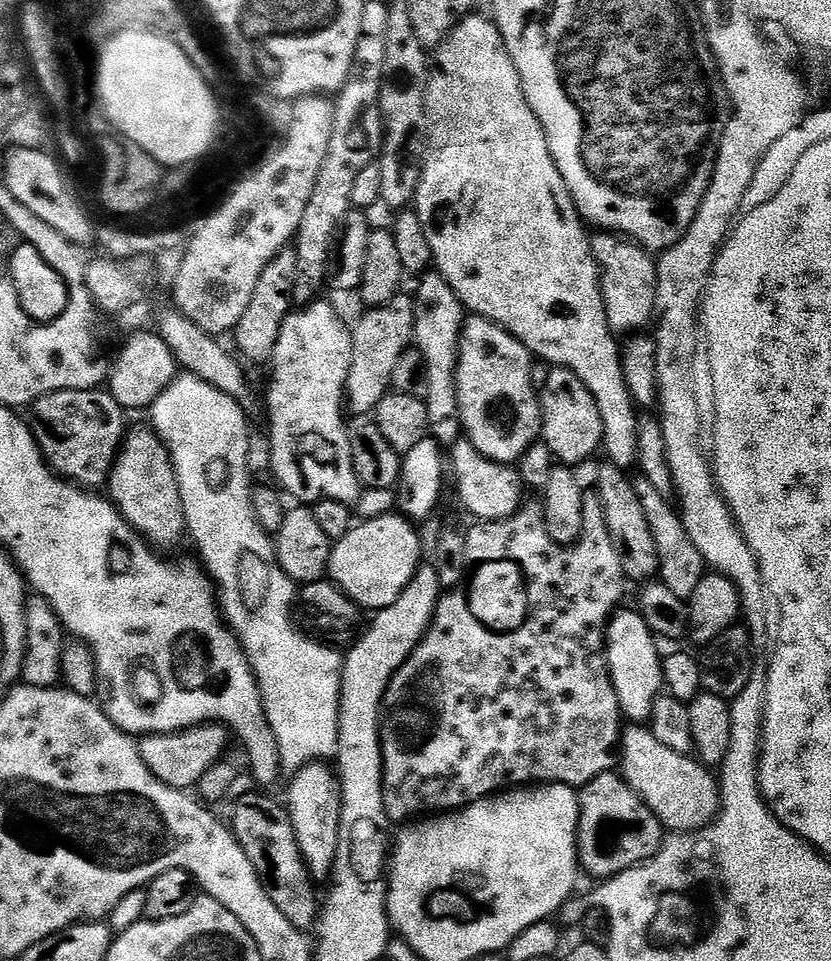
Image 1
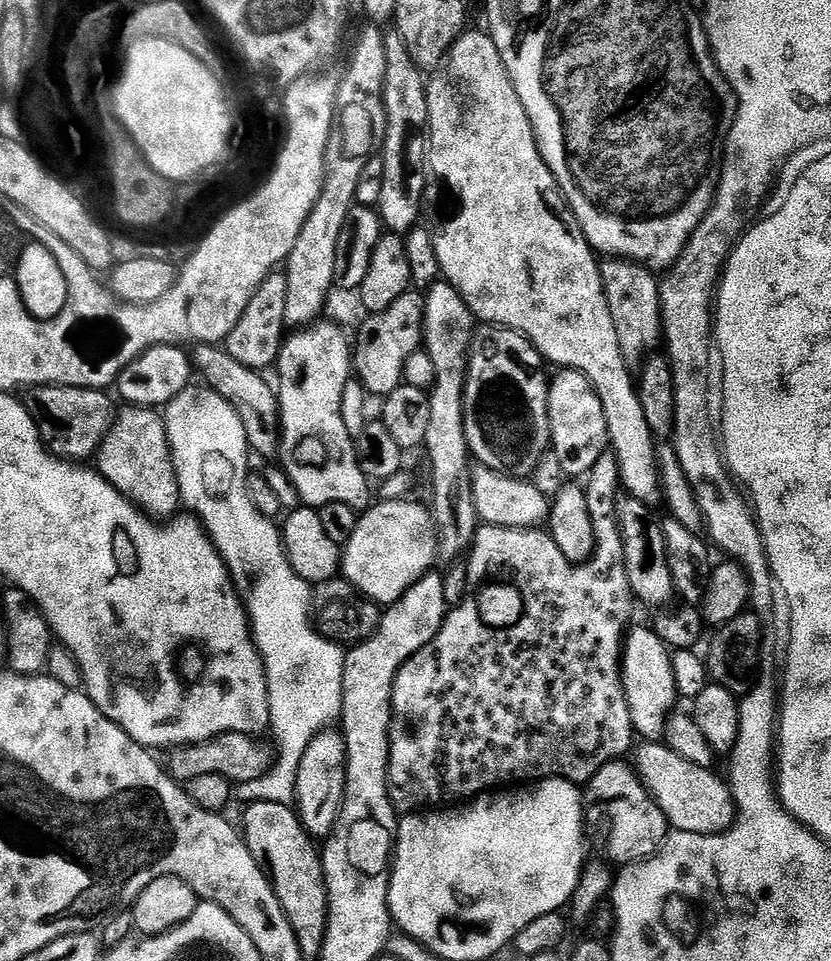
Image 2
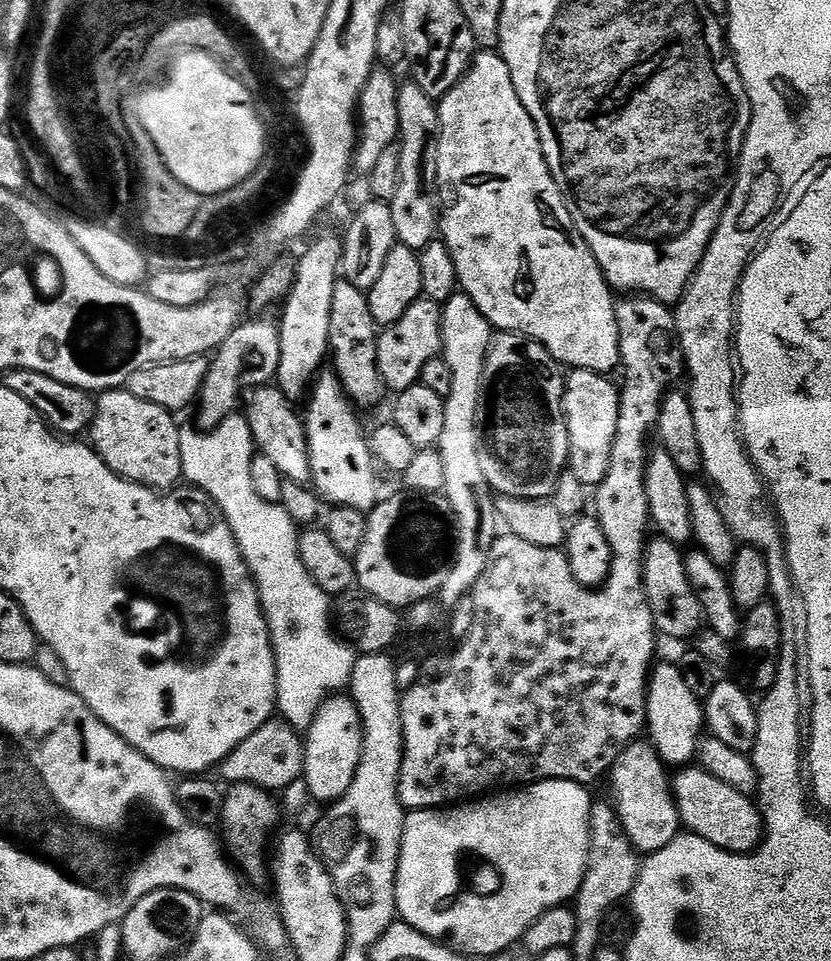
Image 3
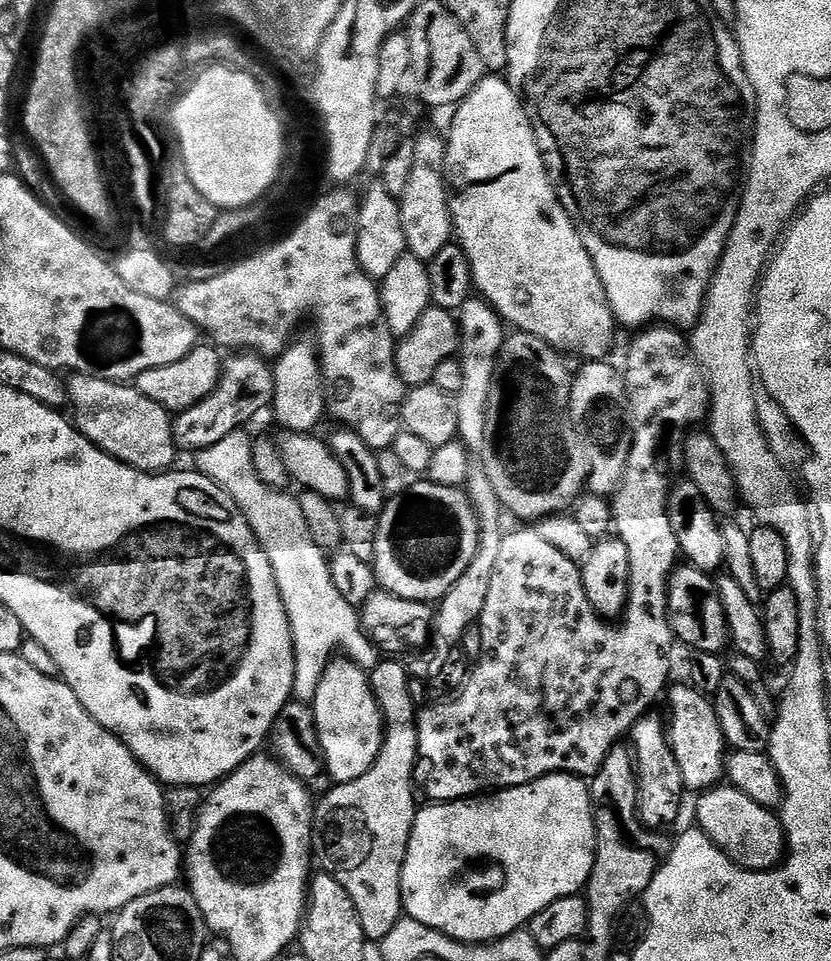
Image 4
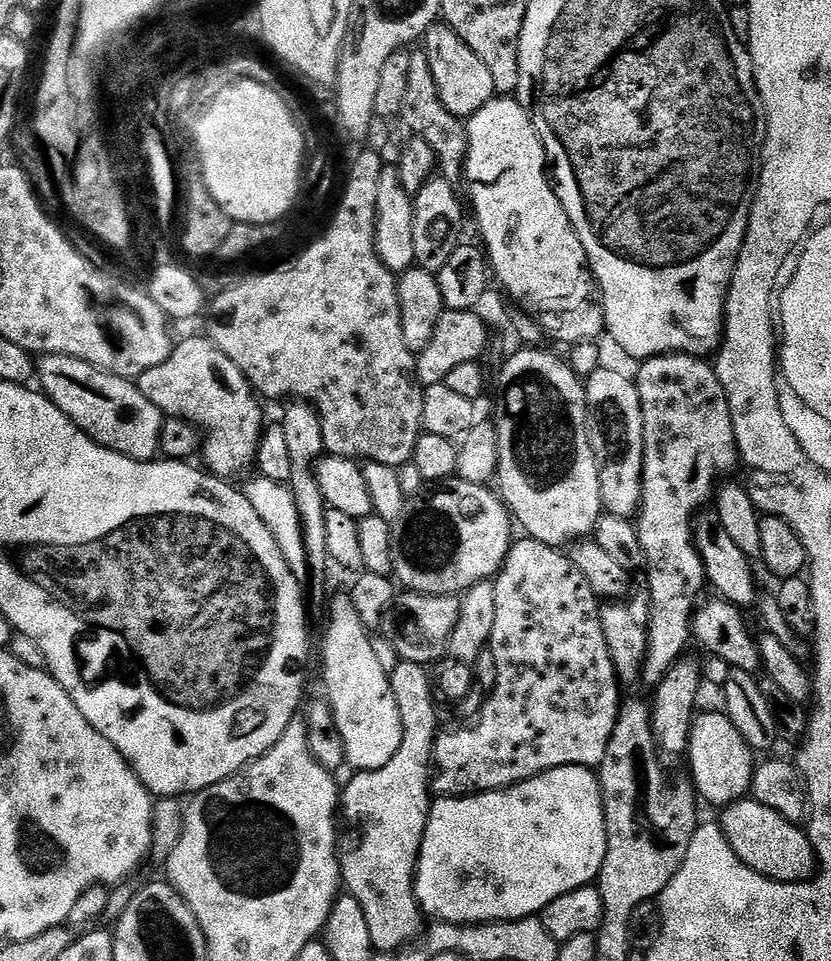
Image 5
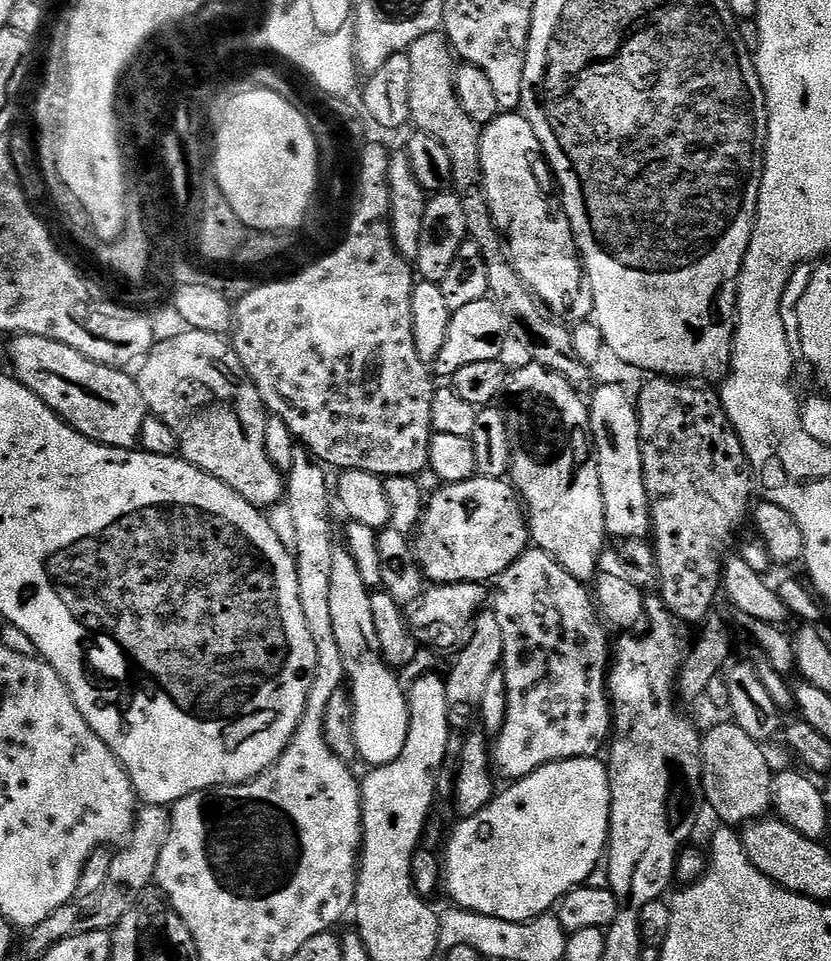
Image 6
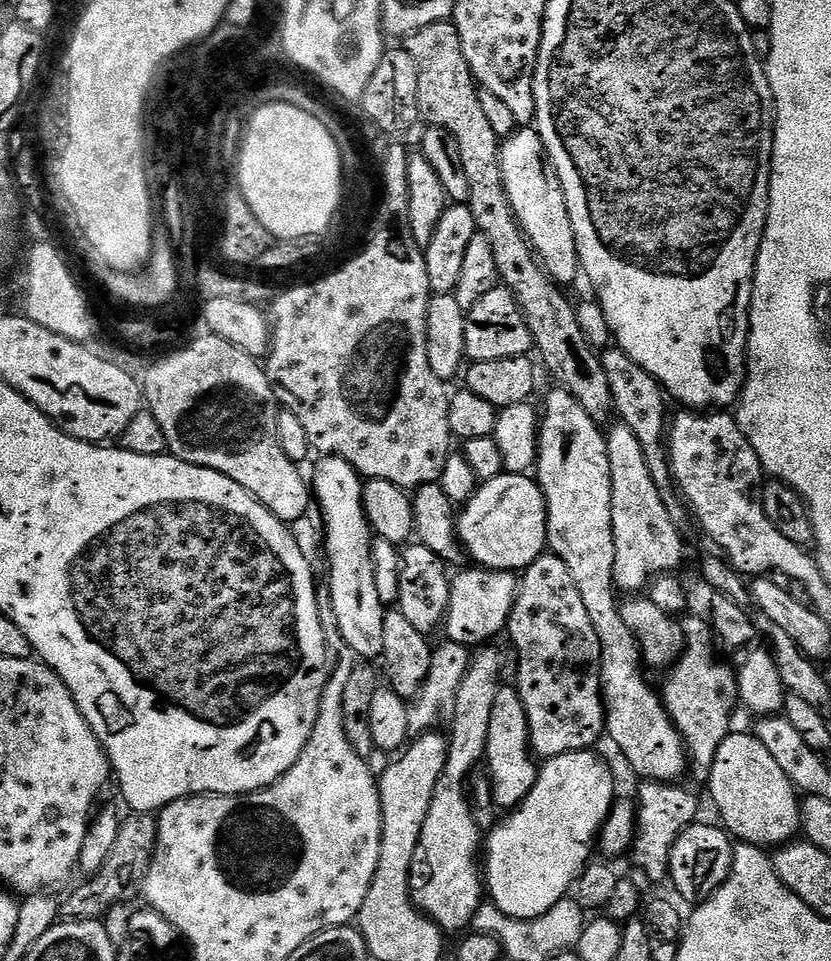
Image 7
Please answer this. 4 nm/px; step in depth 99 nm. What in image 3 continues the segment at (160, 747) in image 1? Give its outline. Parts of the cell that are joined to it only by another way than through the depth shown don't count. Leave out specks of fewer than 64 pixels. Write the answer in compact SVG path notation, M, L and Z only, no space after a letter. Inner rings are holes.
M273 718L238 745L218 765L218 772L228 779L229 785L257 784L269 790L286 789L304 775L304 741L301 729L294 727L289 720Z

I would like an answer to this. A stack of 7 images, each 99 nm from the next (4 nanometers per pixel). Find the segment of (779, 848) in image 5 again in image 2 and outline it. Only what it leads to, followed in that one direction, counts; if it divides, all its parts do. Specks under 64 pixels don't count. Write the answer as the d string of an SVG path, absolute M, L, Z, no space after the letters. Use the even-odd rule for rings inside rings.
M664 742L641 743L635 749L635 756L636 771L640 773L641 780L648 787L649 792L656 799L656 804L664 811L664 817L675 831L719 836L736 823L738 811L731 787L725 781L723 784L715 776L712 768L694 766L694 762L686 762L682 754L678 754Z

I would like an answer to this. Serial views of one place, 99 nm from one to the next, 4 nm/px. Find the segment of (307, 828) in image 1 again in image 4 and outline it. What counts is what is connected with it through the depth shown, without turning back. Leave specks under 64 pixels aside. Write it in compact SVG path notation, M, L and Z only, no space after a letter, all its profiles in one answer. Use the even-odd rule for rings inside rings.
M333 659L322 674L322 682L318 682L310 707L316 719L327 779L336 784L349 784L354 778L362 778L374 766L384 741L384 716L372 692L369 673L353 660Z

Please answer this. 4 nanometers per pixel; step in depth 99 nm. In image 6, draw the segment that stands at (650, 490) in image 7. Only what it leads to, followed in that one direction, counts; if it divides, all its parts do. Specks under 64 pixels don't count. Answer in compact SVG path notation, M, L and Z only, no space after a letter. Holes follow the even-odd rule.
M601 384L587 401L592 439L596 445L598 478L602 482L608 536L644 538L652 531L652 504L644 481L640 449L640 413L621 386Z

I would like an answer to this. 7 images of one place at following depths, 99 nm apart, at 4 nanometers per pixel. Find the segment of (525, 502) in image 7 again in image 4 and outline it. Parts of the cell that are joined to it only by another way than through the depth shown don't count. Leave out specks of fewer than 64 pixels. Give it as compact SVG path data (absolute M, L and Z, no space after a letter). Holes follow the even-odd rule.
M420 478L410 491L393 496L378 514L376 537L370 565L376 575L376 583L383 591L407 600L439 602L466 574L470 562L480 549L480 517L472 509L472 502L463 487L436 484L429 478Z

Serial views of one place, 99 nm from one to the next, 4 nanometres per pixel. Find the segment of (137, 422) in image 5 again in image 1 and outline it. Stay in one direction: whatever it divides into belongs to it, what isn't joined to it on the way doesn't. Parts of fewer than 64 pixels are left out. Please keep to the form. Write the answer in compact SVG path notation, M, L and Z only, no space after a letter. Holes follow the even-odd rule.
M151 427L136 428L133 432L131 429L125 435L106 488L112 491L110 499L126 522L130 522L132 529L140 533L153 549L172 548L180 539L185 539L184 507L178 490L176 468L168 447Z

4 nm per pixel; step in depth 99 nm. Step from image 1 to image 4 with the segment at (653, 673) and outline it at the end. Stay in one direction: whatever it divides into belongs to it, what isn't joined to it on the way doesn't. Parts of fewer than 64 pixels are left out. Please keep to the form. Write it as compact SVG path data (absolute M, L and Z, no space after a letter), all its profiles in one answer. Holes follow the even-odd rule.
M687 682L673 683L667 689L668 741L678 758L678 770L682 770L682 782L689 793L703 794L715 788L726 776L726 741L718 722L715 703L705 693Z

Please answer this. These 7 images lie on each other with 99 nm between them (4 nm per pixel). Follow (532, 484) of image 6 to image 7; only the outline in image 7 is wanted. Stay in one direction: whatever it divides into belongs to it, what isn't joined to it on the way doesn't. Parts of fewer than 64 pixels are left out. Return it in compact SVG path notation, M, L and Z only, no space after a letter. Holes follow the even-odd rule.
M553 387L553 392L544 400L544 410L542 406L542 415L539 417L539 444L537 446L536 463L534 467L534 479L540 485L540 489L544 491L546 498L546 506L548 507L548 548L551 555L556 556L562 562L566 562L566 570L570 570L570 578L574 578L574 586L578 586L578 594L580 595L580 607L583 615L586 617L587 627L594 630L594 634L598 634L598 642L602 646L602 666L600 667L600 690L604 698L604 719L606 721L607 739L612 739L616 743L618 751L624 755L624 760L637 772L638 775L644 776L648 782L676 782L681 778L680 775L688 768L690 757L684 747L684 740L680 737L680 732L672 725L672 719L668 717L668 711L664 709L664 701L661 693L656 692L648 685L648 680L644 677L646 673L645 665L642 663L640 655L640 643L634 638L634 634L626 622L622 622L620 617L620 607L618 605L618 589L614 583L614 554L616 547L614 546L614 530L612 529L612 483L610 482L610 460L608 458L608 441L605 433L602 431L601 425L594 422L594 418L590 418L590 414L586 414L586 410L582 410L582 406L570 393L565 392L563 388Z

